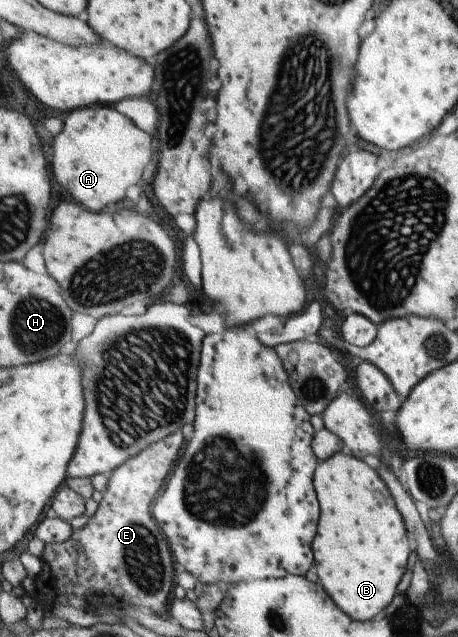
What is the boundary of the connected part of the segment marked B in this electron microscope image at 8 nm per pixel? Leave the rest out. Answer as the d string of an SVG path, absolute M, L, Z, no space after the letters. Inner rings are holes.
M348 451L321 461L315 472L314 482L321 504L318 534L313 542L317 576L334 602L354 620L379 618L396 598L399 584L412 556L409 530L407 524L404 524L405 518L402 518L401 510L396 508L397 500L392 496L391 490L388 490L387 482L380 478L374 468Z

